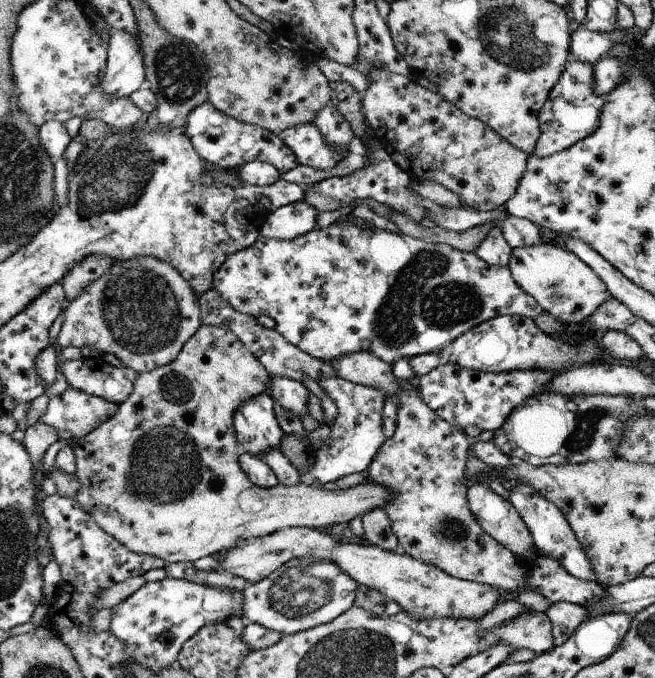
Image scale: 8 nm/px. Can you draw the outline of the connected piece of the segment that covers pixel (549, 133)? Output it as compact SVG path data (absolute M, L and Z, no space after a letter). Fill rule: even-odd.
M570 54L568 62L564 67L564 72L560 80L556 82L554 88L548 95L548 100L542 106L538 116L540 123L540 138L537 146L534 147L534 156L550 156L557 152L562 152L576 144L579 140L590 136L600 124L600 114L606 102L605 96L598 96L594 92L594 68L589 62L574 60Z

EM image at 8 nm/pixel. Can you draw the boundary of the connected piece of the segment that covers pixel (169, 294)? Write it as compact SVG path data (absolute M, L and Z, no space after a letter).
M139 256L124 262L114 261L114 266L110 266L98 280L94 280L94 284L86 286L68 304L62 316L64 320L56 342L62 349L67 346L90 346L99 354L114 354L124 367L131 368L138 374L164 367L176 360L184 344L196 334L203 323L200 299L189 281L177 268L155 256Z

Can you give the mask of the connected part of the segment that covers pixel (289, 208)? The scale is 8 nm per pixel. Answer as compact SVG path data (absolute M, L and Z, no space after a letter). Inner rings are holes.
M305 199L277 208L262 225L262 236L290 240L310 232L316 226L318 210Z

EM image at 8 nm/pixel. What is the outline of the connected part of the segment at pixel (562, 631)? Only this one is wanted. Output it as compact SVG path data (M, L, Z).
M555 602L546 610L546 616L551 622L555 646L565 644L578 625L591 617L588 608L569 602Z

